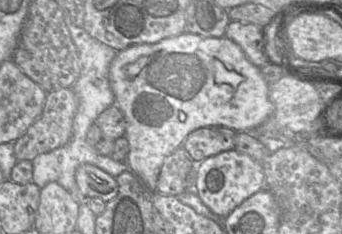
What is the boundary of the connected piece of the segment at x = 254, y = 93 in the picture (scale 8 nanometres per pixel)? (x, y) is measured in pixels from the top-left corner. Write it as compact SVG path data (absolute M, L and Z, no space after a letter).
M183 32L174 37L164 38L154 44L138 44L118 51L109 67L110 86L115 96L115 104L123 113L126 121L126 137L129 143L129 152L124 162L129 169L138 177L151 194L156 193L156 184L164 160L176 149L180 148L186 137L193 131L203 127L226 127L236 132L252 132L262 125L273 113L273 105L269 99L270 84L265 81L259 67L252 64L242 48L227 38L223 37L202 37L197 34Z

